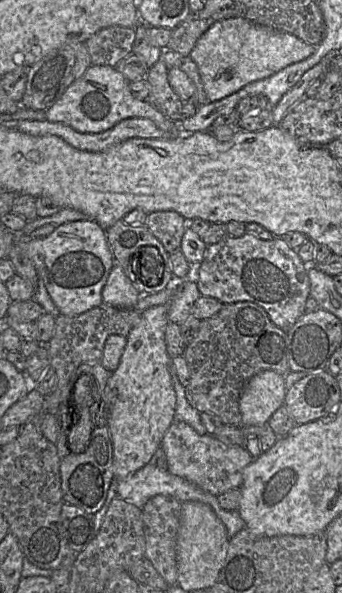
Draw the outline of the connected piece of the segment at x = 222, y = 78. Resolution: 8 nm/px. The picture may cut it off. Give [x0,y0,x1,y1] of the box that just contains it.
[189,17,315,102]

